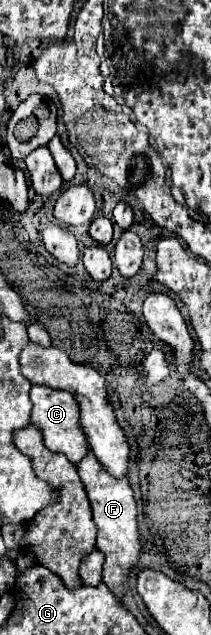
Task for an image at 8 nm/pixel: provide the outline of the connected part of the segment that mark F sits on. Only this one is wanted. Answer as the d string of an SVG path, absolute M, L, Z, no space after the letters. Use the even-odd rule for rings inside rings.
M87 453L75 467L77 467L79 479L85 485L85 491L93 509L93 521L97 525L97 549L105 555L103 583L121 599L123 583L127 581L129 569L137 563L139 551L141 551L133 491L125 477L117 479L109 475L109 471L99 463L99 459L93 453Z

